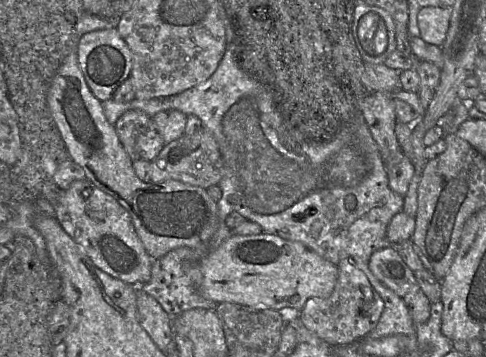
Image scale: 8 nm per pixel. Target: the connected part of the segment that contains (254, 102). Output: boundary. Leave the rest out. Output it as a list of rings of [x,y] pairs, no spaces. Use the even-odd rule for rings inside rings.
[[[233,39],[231,42],[226,41],[226,50],[224,55],[219,62],[219,65],[215,72],[203,83],[198,84],[190,89],[187,89],[179,94],[153,98],[148,100],[140,100],[135,98],[131,102],[121,103],[117,102],[114,99],[109,99],[101,102],[102,108],[105,114],[106,119],[113,125],[115,125],[116,121],[128,110],[139,110],[150,117],[160,112],[160,111],[168,111],[168,110],[179,110],[183,112],[185,115],[195,115],[197,116],[202,123],[202,127],[209,131],[211,135],[214,137],[215,141],[218,144],[222,160],[224,172],[221,180],[218,183],[218,186],[221,188],[222,196],[220,200],[217,202],[218,204],[218,214],[219,220],[224,221],[225,218],[233,212],[236,212],[242,215],[247,221],[252,221],[259,224],[263,232],[271,233],[277,235],[283,239],[297,241],[305,245],[308,249],[314,251],[324,259],[330,261],[334,265],[339,264],[342,259],[352,258],[356,265],[366,274],[370,283],[375,288],[375,290],[380,294],[382,299],[384,300],[384,310],[382,315],[374,329],[372,329],[367,335],[367,338],[378,339],[382,337],[387,337],[390,335],[403,334],[408,336],[416,336],[415,323],[409,313],[409,310],[404,302],[404,300],[399,297],[394,291],[386,287],[382,282],[380,282],[377,277],[371,272],[369,269],[369,260],[372,253],[378,249],[384,247],[393,247],[394,243],[391,242],[387,238],[387,228],[388,225],[393,218],[393,216],[402,211],[404,204],[404,197],[394,192],[389,186],[388,174],[385,168],[385,163],[381,157],[379,148],[374,141],[370,130],[365,122],[364,116],[361,112],[357,113],[353,118],[349,121],[345,122],[339,130],[328,140],[325,141],[310,141],[306,140],[302,134],[295,128],[292,128],[287,125],[282,114],[280,113],[277,105],[274,101],[272,91],[258,81],[256,78],[250,76],[245,71],[241,69],[239,66],[236,57],[234,55],[233,48]],[[231,194],[238,194],[240,199],[236,204],[229,202],[229,196]]]

